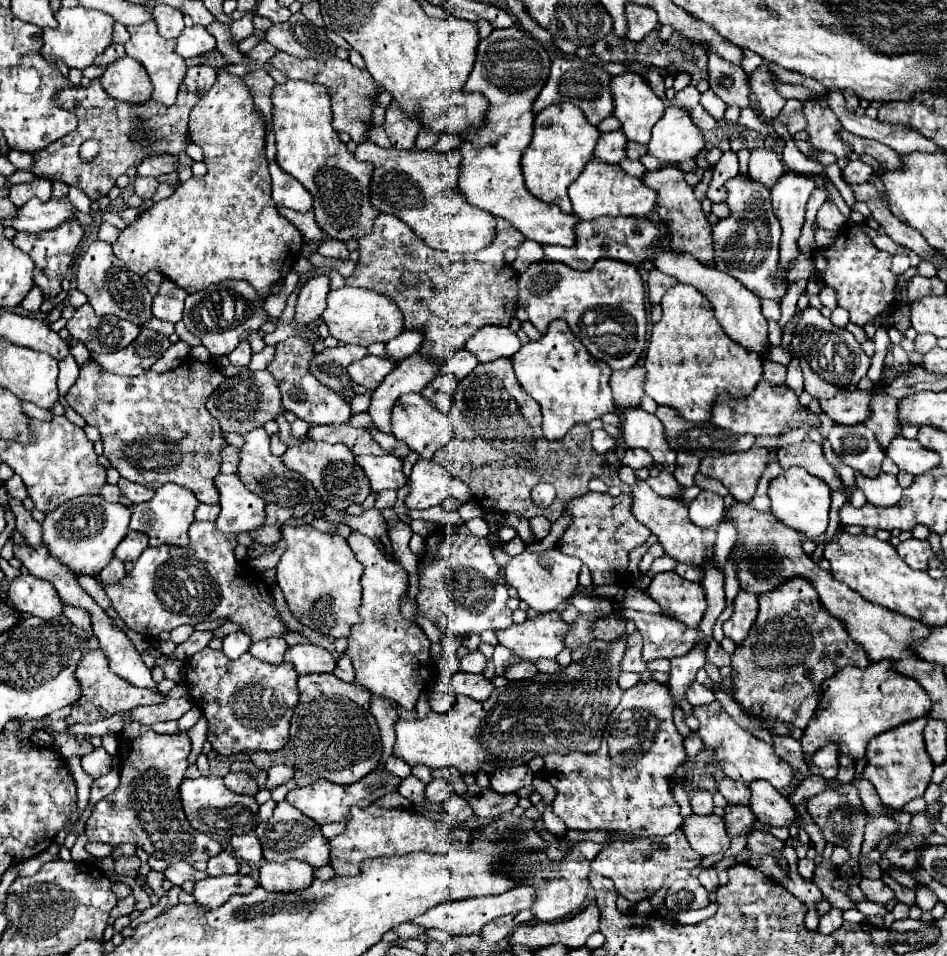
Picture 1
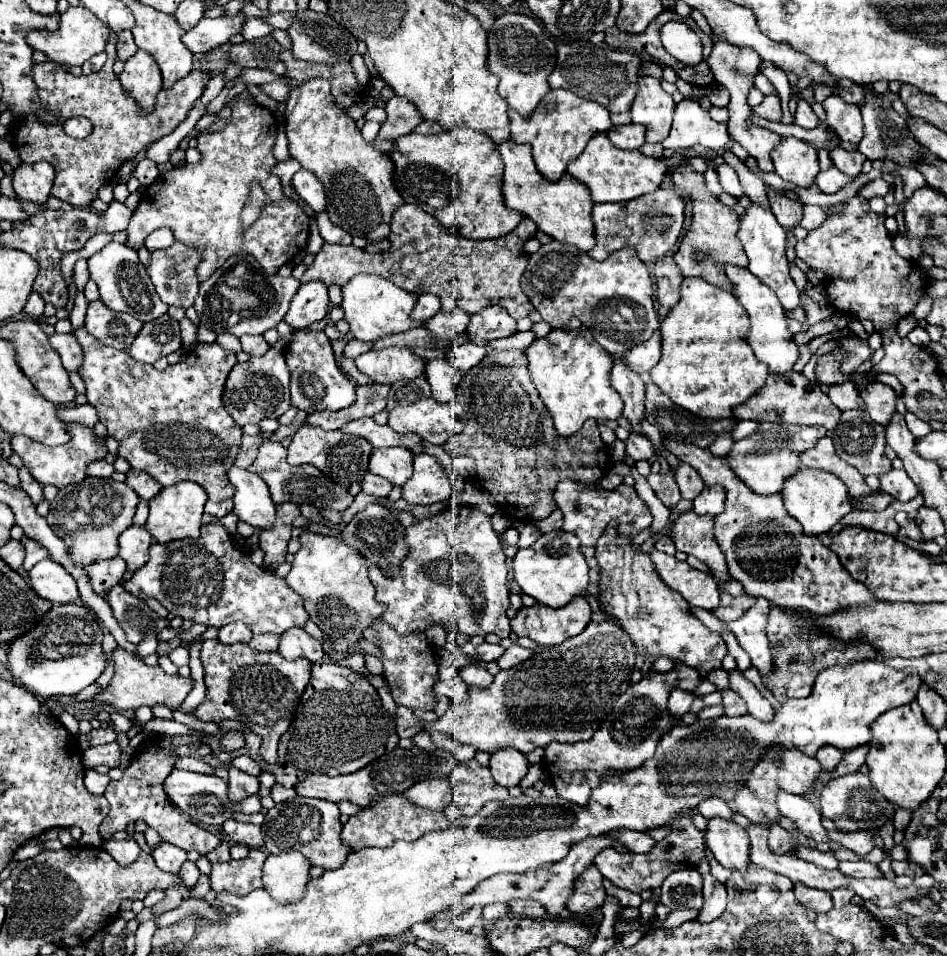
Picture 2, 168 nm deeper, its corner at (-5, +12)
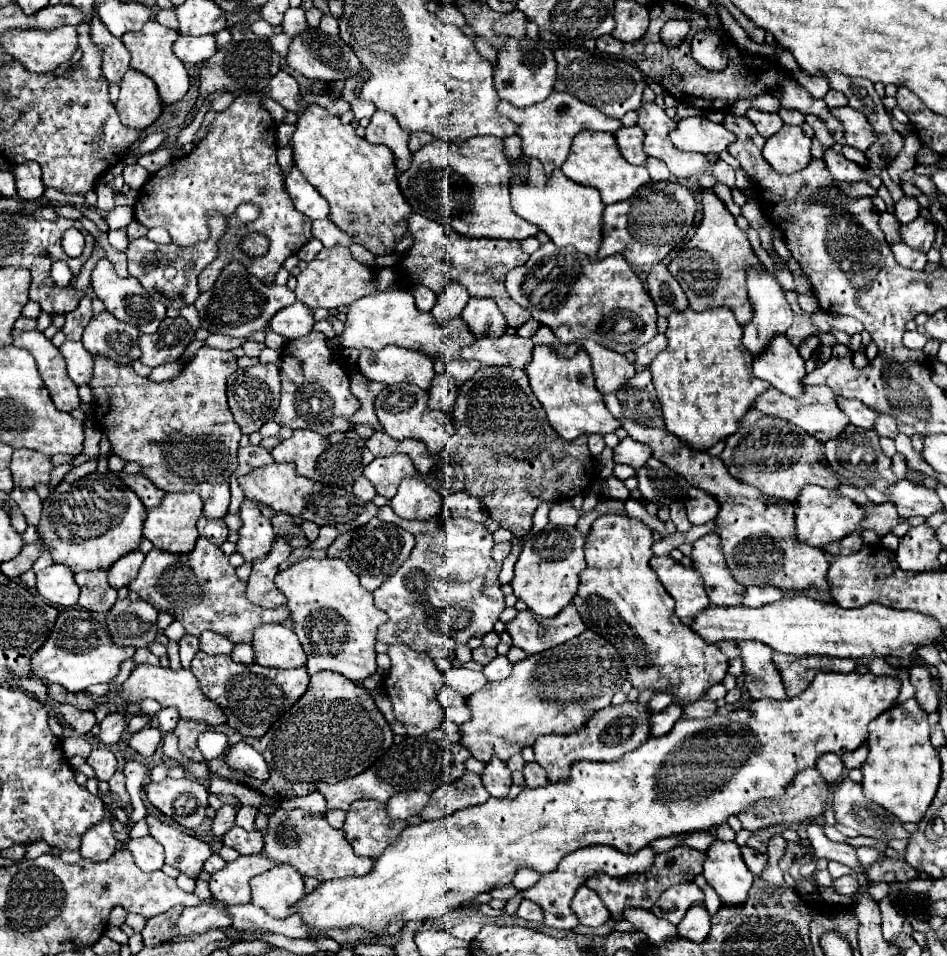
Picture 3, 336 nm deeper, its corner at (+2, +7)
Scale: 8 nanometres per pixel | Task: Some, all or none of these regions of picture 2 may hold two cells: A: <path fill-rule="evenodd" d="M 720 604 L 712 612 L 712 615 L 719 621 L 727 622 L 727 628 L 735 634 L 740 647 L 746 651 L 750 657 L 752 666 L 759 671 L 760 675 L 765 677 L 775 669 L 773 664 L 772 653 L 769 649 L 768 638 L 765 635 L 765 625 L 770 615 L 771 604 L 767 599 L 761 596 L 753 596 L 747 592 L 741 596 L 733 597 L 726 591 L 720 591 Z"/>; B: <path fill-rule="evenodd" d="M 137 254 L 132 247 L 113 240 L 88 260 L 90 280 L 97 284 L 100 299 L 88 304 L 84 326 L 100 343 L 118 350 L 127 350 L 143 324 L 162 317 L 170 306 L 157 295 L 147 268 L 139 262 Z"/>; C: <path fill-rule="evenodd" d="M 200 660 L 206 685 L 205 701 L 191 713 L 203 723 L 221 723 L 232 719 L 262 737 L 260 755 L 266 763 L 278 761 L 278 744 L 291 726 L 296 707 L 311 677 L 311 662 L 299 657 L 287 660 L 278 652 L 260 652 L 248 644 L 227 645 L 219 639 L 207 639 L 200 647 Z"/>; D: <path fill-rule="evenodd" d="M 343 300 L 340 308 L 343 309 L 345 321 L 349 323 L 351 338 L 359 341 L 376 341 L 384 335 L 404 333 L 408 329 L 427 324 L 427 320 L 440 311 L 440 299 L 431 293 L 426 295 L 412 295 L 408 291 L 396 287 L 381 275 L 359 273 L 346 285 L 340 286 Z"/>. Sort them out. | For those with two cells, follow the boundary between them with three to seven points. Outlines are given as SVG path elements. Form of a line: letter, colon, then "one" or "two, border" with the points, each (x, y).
A: two, border (756, 596), (754, 603), (744, 613), (738, 618), (727, 622)
B: two, border (99, 300), (113, 310), (132, 314), (143, 323)
C: one
D: two, border (418, 295), (409, 316), (422, 324)

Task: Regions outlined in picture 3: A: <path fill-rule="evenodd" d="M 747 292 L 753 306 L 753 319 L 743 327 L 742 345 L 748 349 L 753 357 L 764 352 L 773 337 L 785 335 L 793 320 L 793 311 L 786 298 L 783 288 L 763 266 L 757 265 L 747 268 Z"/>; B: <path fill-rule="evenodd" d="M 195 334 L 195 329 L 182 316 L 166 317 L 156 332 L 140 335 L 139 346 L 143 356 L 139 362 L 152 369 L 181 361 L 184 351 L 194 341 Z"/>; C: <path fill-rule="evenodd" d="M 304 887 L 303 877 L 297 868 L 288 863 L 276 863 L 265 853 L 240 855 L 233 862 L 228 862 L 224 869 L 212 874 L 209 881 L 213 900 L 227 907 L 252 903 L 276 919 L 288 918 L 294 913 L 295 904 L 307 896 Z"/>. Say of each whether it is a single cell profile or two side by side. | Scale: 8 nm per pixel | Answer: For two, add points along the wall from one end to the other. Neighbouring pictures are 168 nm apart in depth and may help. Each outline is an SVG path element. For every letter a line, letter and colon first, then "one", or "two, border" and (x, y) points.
A: one
B: one
C: two, border (282, 864), (268, 868), (255, 875), (249, 881), (250, 902)

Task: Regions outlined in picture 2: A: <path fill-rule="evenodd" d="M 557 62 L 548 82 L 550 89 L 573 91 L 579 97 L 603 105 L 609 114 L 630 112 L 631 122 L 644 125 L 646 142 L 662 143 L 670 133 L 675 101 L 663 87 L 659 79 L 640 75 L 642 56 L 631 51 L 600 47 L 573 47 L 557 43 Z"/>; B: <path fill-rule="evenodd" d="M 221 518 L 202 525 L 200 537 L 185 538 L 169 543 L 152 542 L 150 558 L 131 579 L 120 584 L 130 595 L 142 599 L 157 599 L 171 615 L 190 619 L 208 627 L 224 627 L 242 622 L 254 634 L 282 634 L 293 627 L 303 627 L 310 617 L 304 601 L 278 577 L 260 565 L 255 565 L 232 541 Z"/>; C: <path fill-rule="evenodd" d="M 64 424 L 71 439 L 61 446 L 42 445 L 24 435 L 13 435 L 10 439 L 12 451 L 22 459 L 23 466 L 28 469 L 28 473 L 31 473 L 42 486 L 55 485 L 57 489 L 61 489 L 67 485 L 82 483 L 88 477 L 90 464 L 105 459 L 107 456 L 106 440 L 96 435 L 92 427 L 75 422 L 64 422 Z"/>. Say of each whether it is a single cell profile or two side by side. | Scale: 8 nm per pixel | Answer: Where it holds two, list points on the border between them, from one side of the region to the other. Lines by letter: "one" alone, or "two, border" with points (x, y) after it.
A: two, border (640, 75), (637, 78), (637, 89), (629, 107), (630, 111)
B: one
C: one

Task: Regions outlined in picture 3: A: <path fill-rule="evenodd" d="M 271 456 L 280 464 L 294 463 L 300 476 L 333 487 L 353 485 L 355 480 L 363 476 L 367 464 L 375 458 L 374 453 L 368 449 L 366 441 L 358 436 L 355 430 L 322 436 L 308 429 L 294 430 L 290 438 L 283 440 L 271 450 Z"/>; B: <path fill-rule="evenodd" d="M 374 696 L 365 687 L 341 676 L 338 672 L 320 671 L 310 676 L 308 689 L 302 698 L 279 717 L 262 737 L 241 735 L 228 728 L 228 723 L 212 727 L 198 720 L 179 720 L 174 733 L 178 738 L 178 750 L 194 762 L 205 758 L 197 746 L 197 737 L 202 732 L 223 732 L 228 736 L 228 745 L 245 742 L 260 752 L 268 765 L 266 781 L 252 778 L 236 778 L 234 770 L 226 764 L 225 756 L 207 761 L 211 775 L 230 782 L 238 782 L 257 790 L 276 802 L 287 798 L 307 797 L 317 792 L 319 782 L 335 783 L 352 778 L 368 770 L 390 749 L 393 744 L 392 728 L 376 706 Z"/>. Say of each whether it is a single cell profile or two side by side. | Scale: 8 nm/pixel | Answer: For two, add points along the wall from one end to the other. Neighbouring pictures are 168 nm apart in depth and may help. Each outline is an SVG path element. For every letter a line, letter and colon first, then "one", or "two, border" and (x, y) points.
A: one
B: one

